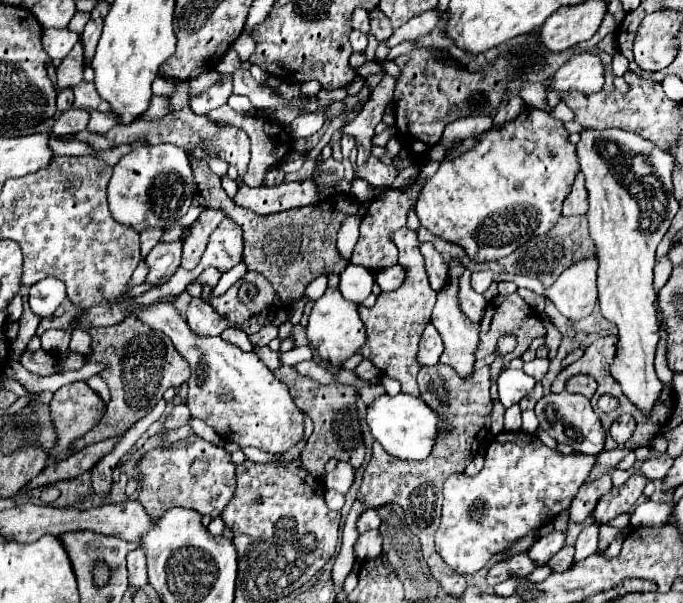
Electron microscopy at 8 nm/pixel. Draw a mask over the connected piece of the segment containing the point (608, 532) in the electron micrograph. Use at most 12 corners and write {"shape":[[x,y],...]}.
{"shape":[[602,524],[600,548],[602,552],[610,542],[614,542],[622,530]]}

